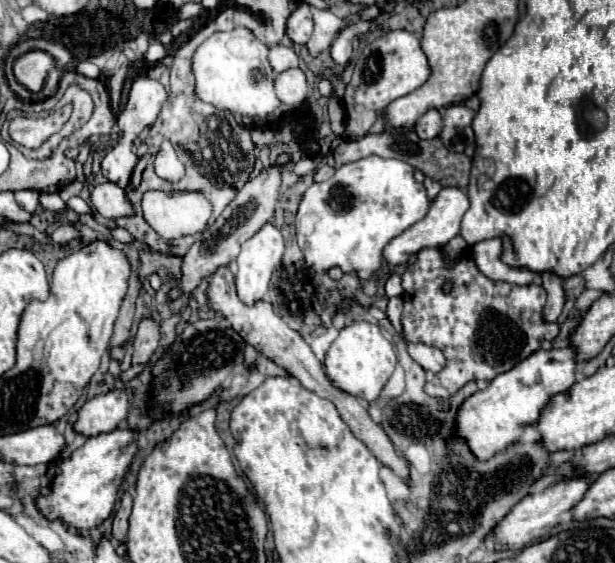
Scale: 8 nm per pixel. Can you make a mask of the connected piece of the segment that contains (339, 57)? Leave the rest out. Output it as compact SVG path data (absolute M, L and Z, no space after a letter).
M358 20L358 22L350 22L340 34L338 38L332 42L332 58L336 64L346 66L350 56L352 56L352 42L358 34L366 34L370 30L372 20Z

